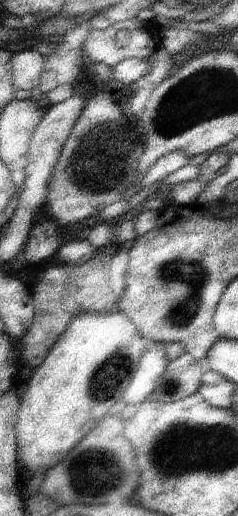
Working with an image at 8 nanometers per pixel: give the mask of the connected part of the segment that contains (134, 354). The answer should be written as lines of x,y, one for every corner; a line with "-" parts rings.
120,309
102,315
82,313
74,317
68,329
48,351
40,367
34,369
34,373
28,379
28,389
26,393
22,393
22,407
18,411
18,421
16,421
16,463
20,467
20,473
30,477
36,471
48,471
58,463
62,463
64,457
92,429
98,427
98,423
108,415
108,409
116,401
122,401
146,349
148,347
144,345
142,335

